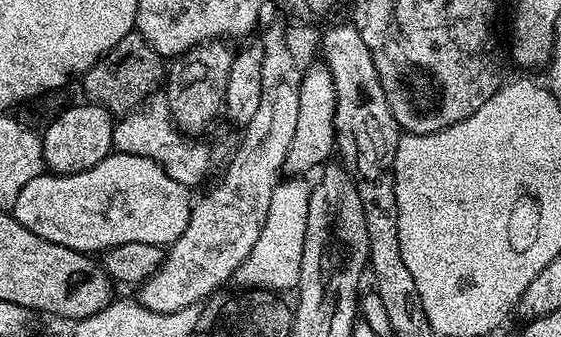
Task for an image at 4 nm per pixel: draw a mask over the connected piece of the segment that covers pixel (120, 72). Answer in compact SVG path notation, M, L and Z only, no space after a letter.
M131 34L105 56L101 56L81 77L80 83L86 91L85 99L108 109L115 117L121 118L145 104L159 91L164 80L164 60L157 50L143 36Z

